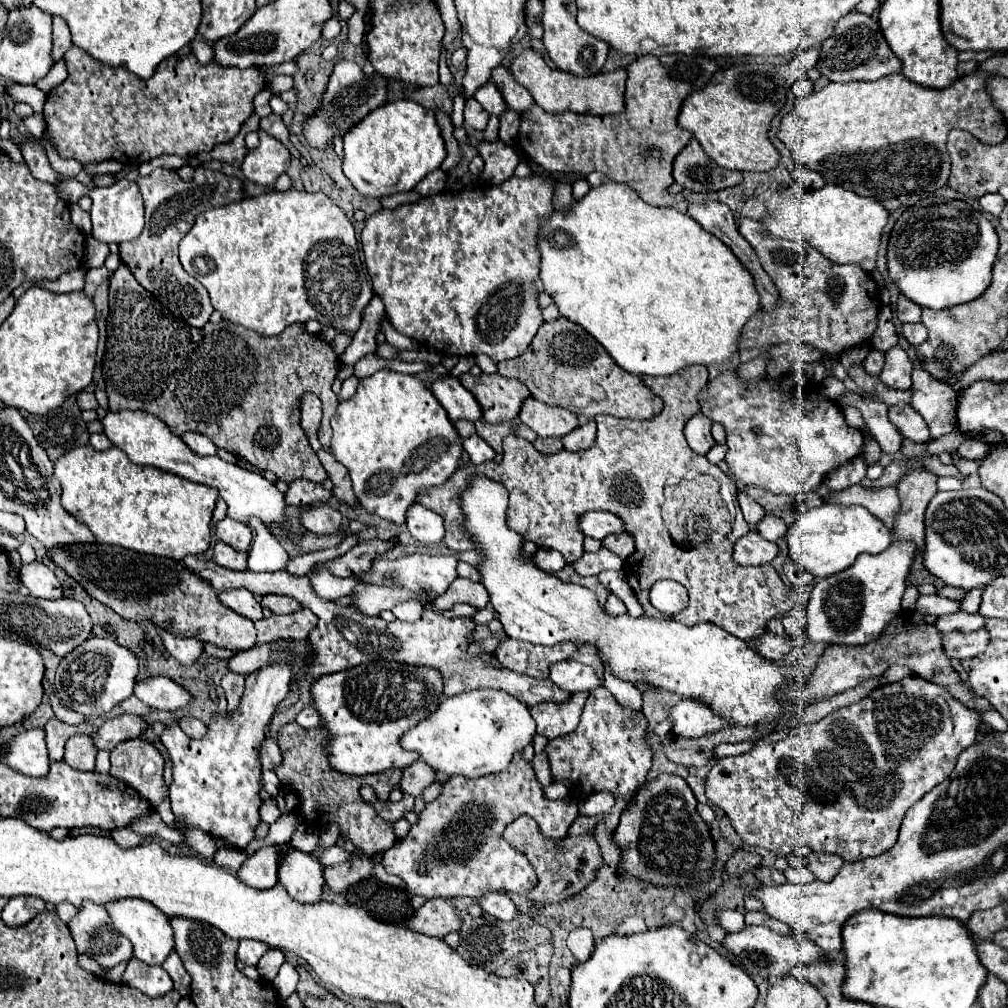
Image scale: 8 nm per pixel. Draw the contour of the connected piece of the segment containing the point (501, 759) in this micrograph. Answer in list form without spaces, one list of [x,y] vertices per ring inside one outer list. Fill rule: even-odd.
[[[474,689],[442,701],[432,717],[404,733],[400,745],[418,751],[422,761],[448,777],[464,775],[474,779],[504,771],[514,753],[522,753],[524,747],[532,745],[534,735],[536,721],[528,705],[504,691]]]

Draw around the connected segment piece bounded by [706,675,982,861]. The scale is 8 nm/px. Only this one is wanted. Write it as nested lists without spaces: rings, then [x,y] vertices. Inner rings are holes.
[[[910,675],[910,677],[904,677],[904,679],[894,681],[890,685],[874,689],[870,695],[866,695],[858,703],[842,707],[842,709],[830,713],[828,717],[820,719],[814,725],[800,725],[800,727],[790,729],[790,731],[780,731],[780,733],[766,735],[760,741],[756,741],[756,745],[754,745],[752,751],[748,751],[744,755],[738,755],[738,757],[720,757],[714,763],[714,767],[710,769],[708,777],[706,777],[706,797],[708,797],[708,801],[712,805],[720,807],[728,815],[728,819],[730,819],[732,827],[736,829],[736,833],[750,847],[762,847],[762,849],[772,851],[774,855],[780,855],[780,857],[790,855],[796,847],[810,847],[812,851],[838,853],[844,861],[860,861],[860,859],[866,859],[866,857],[876,857],[876,855],[888,851],[896,843],[898,829],[900,829],[900,823],[902,823],[906,811],[916,801],[920,801],[932,787],[936,787],[938,783],[942,783],[952,773],[960,751],[966,749],[966,747],[970,747],[976,741],[980,723],[982,723],[982,715],[976,713],[976,711],[966,709],[944,687],[934,685],[930,681],[922,681],[916,675]]]

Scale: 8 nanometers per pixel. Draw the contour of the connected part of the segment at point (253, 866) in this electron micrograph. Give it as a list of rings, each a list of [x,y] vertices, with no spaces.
[[[262,847],[238,869],[238,879],[256,889],[270,889],[278,883],[278,847]]]

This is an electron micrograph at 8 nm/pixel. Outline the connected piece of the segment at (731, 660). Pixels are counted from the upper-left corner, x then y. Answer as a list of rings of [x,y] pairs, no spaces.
[[[474,477],[472,487],[462,493],[462,511],[466,515],[466,529],[472,535],[474,541],[478,541],[478,551],[486,555],[484,563],[478,567],[482,575],[482,585],[490,593],[490,601],[494,609],[500,615],[502,627],[510,639],[538,643],[538,645],[556,645],[560,641],[580,641],[580,643],[594,643],[600,651],[602,659],[608,659],[614,675],[618,675],[624,681],[630,683],[650,683],[660,689],[676,691],[680,695],[688,695],[694,699],[700,699],[708,703],[716,713],[730,719],[736,725],[758,725],[762,721],[778,721],[782,717],[792,719],[798,723],[800,711],[806,705],[804,701],[798,701],[798,705],[784,703],[780,705],[776,701],[776,691],[784,689],[790,681],[806,681],[806,675],[802,673],[800,665],[776,665],[772,661],[766,661],[758,651],[750,649],[746,641],[728,635],[722,627],[716,627],[712,623],[698,623],[694,627],[686,627],[676,621],[664,621],[664,619],[652,619],[652,617],[630,617],[628,613],[622,617],[610,617],[602,607],[598,607],[594,591],[564,583],[558,577],[540,571],[530,559],[522,561],[522,537],[508,529],[506,525],[506,505],[508,505],[508,491],[500,483],[492,483],[486,477]]]

